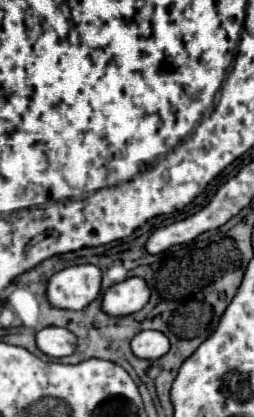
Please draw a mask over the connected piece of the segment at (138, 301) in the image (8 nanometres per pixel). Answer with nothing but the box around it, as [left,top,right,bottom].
[103,276,151,316]

